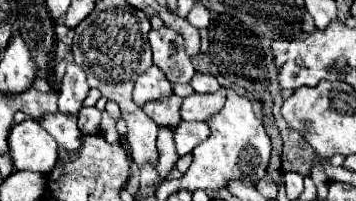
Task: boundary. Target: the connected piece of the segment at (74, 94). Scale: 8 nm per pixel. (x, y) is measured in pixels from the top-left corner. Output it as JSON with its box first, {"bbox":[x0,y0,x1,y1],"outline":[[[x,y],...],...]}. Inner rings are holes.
{"bbox":[58,63,90,117],"outline":[[[68,63],[60,85],[60,99],[58,99],[60,113],[76,117],[84,105],[88,91],[90,89],[88,83],[84,81],[84,71],[76,63]]]}

